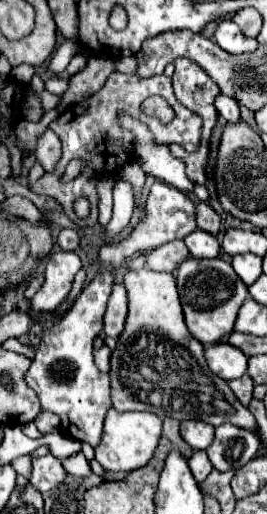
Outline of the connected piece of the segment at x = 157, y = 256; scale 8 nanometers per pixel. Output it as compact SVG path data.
M171 240L153 252L149 252L147 268L155 272L173 272L185 258L189 256L189 250L183 240Z

